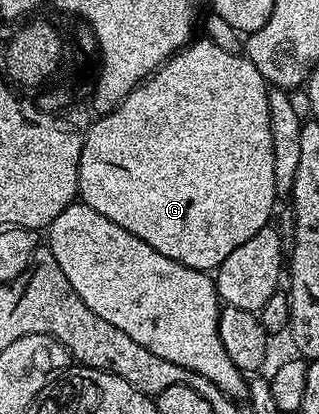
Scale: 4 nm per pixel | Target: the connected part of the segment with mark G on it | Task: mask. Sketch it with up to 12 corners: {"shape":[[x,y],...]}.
{"shape":[[194,39],[85,130],[80,200],[204,271],[270,224],[269,90]]}

